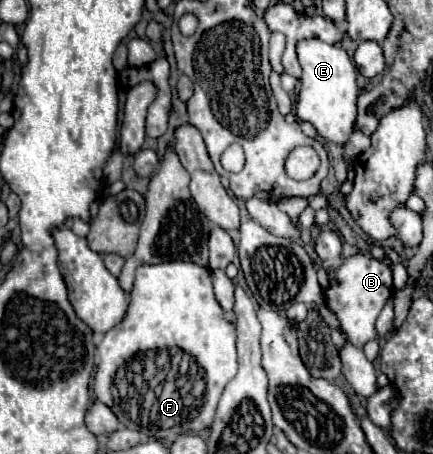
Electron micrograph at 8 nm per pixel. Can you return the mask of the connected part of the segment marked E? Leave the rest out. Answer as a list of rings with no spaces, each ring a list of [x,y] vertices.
[[[318,38],[298,42],[296,52],[302,66],[302,90],[298,96],[296,116],[310,122],[326,142],[344,148],[356,128],[356,100],[360,92],[356,84],[356,68],[340,46],[330,46]]]

